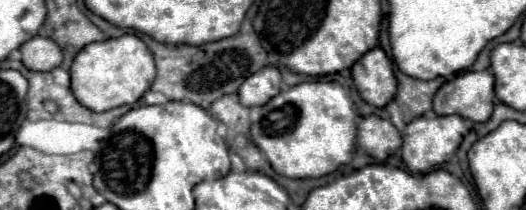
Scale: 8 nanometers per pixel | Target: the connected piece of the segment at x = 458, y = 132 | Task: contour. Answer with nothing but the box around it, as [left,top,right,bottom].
[402,115,470,173]

